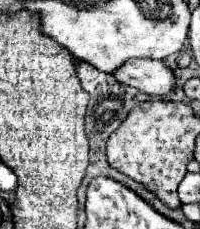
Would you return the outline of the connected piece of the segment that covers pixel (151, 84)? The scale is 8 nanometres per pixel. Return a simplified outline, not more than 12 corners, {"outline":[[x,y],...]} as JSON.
{"outline":[[129,60],[115,78],[149,96],[175,90],[163,60]]}

